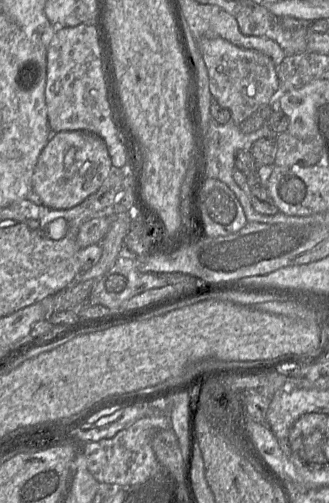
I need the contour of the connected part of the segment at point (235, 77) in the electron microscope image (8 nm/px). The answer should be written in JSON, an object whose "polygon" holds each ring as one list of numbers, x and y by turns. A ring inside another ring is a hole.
{"polygon":[[223,38,198,39,197,43,208,71,210,92,220,106,230,111,234,124,241,124,259,107,269,104,271,97,279,88,279,79,277,66,267,55,238,47]]}

